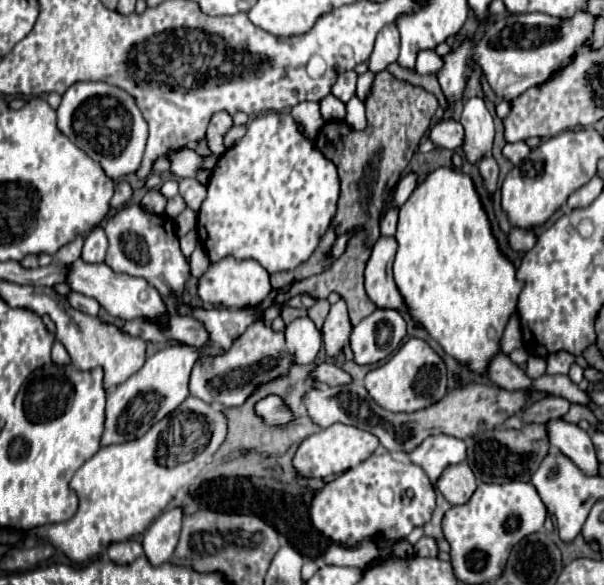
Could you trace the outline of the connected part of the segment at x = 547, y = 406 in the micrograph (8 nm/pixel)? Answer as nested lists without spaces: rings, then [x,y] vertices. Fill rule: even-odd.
[[[543,397],[539,401],[535,401],[533,405],[525,407],[525,413],[523,413],[523,419],[527,423],[545,423],[549,419],[555,419],[555,417],[563,417],[567,411],[569,411],[571,403],[563,397]]]

